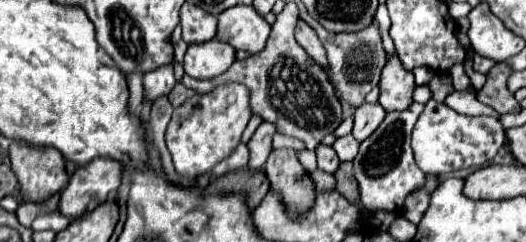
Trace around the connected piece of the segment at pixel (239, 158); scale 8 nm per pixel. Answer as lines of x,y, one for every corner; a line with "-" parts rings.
241,142
227,158
223,158
223,160
211,170
211,176
221,176
221,174
225,174
225,172
229,172
229,170
243,168
243,166
247,166
247,162
249,162
249,148
247,148
247,144

